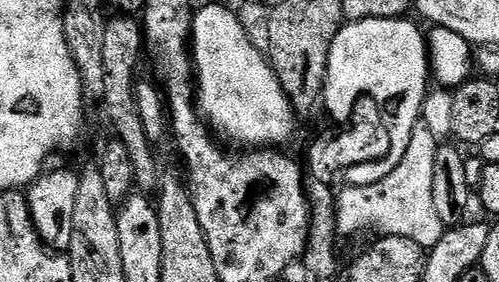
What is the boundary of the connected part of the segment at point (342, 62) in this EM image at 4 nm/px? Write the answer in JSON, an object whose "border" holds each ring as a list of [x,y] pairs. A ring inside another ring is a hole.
{"border":[[[364,19],[343,24],[332,43],[328,59],[324,109],[334,109],[338,117],[346,117],[350,105],[354,105],[354,97],[358,97],[362,89],[370,89],[370,93],[378,93],[382,101],[388,102],[389,123],[394,125],[394,153],[390,153],[390,161],[382,165],[366,165],[366,169],[351,166],[344,173],[350,185],[371,185],[396,171],[396,163],[400,163],[404,151],[408,151],[412,131],[420,124],[422,105],[428,92],[426,84],[431,84],[431,81],[427,38],[410,19]]]}

